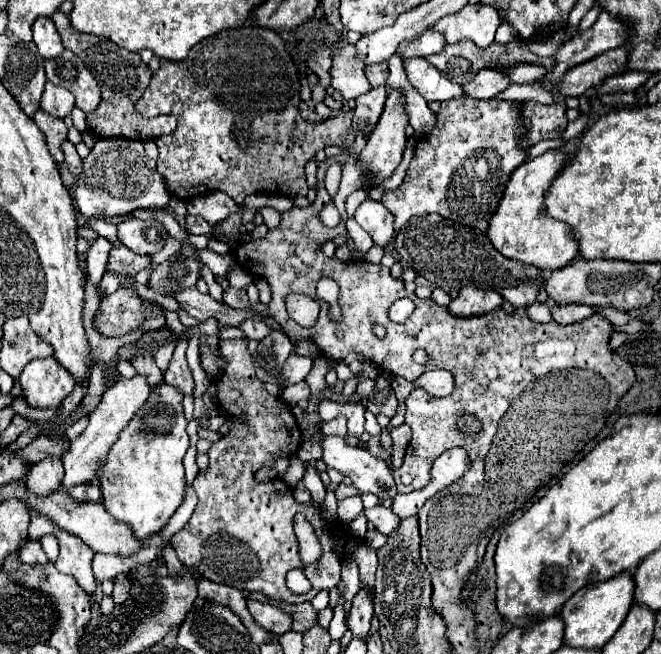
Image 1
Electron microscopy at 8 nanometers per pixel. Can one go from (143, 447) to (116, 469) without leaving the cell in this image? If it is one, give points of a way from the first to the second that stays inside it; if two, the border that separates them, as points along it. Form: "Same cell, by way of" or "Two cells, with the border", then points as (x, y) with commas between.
Same cell, by way of (137, 465)

